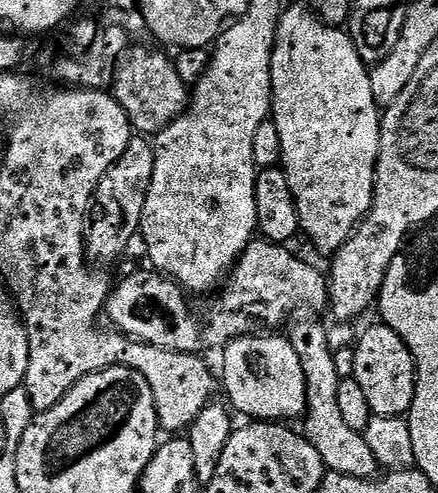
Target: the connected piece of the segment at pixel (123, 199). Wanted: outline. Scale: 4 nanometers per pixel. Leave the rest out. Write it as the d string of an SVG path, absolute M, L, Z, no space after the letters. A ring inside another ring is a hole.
M135 137L125 153L121 153L119 160L111 166L109 173L101 177L89 212L89 226L85 236L88 260L107 265L103 263L113 262L134 239L136 242L141 213L145 213L145 197L149 197L149 185L153 181L154 164L154 146L146 138Z

